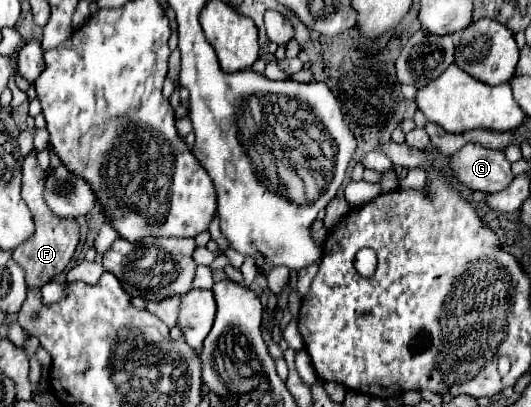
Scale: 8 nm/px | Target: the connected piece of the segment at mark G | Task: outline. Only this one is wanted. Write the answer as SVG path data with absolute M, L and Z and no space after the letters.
M469 142L455 152L449 166L457 182L489 194L505 190L515 178L503 150L485 148L477 142Z

